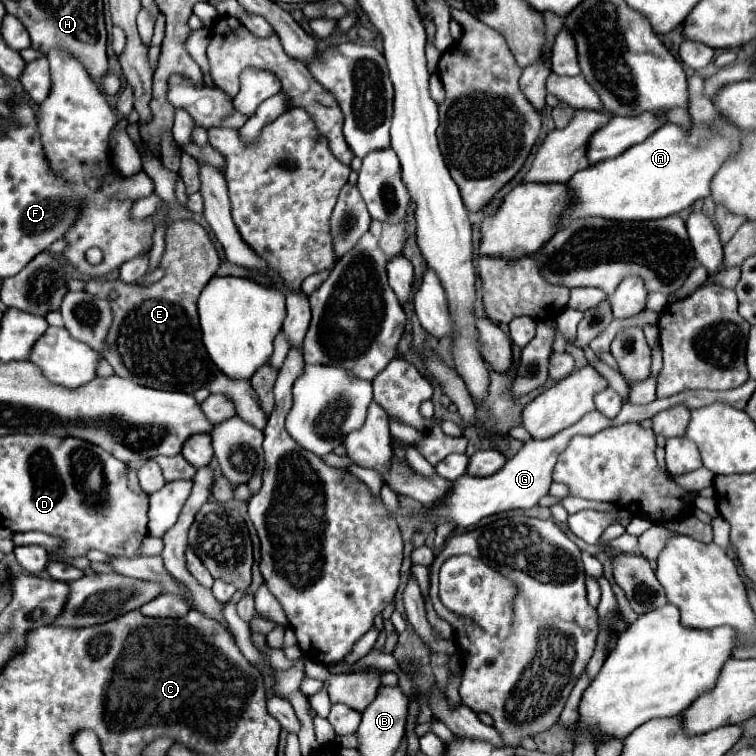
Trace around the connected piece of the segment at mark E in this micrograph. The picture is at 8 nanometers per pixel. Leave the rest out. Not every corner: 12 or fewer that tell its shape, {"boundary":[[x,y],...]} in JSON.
{"boundary":[[169,223],[149,287],[113,295],[103,357],[145,387],[229,397],[263,431],[249,379],[209,361],[197,297],[219,269],[207,231]]}

